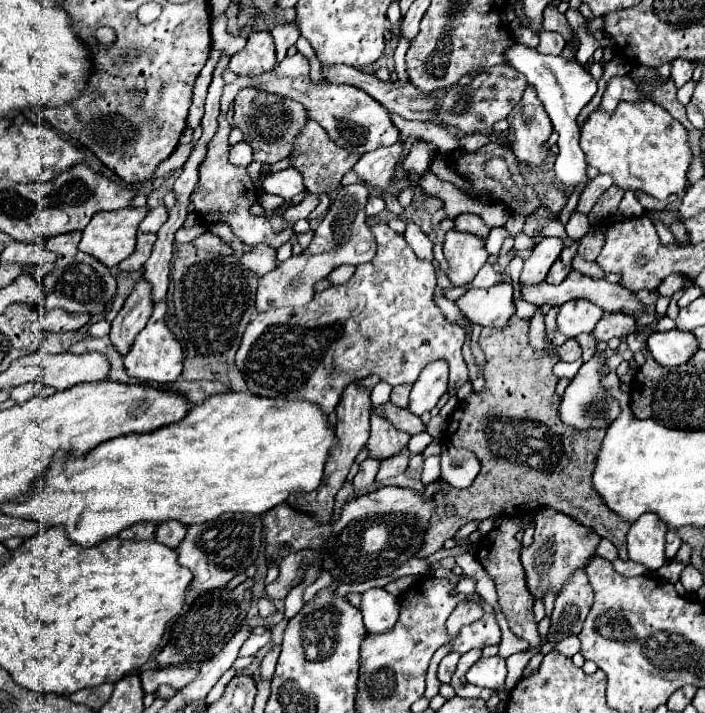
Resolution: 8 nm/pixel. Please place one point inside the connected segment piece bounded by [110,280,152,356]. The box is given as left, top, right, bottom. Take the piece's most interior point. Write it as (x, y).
(132, 318)

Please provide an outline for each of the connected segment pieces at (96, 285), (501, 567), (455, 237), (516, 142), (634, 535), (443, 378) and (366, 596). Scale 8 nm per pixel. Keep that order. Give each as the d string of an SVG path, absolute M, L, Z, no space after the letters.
M70 232L70 234L58 234L54 238L46 240L46 248L50 252L56 254L56 264L54 270L42 280L42 290L46 294L46 308L62 308L66 312L74 312L74 314L106 314L110 310L112 298L116 294L116 278L112 276L110 268L106 268L104 264L100 264L100 274L96 270L96 266L88 268L88 254L78 250L78 242L80 242L80 232Z
M518 516L504 518L496 530L492 530L490 534L486 534L480 540L478 550L476 550L476 558L484 566L488 576L492 576L492 580L496 584L496 592L498 592L498 598L500 598L500 604L502 604L502 610L506 614L510 630L514 632L514 636L526 640L530 644L530 650L536 650L536 646L540 644L540 634L538 634L538 628L536 628L538 624L534 620L534 612L532 612L532 594L526 586L526 578L524 578L522 562L520 562L522 544L514 538L514 534L518 530L520 530Z
M448 230L444 238L444 258L448 260L448 278L454 286L464 286L474 280L478 270L486 264L486 242L476 234Z
M526 86L522 100L506 120L510 124L508 146L514 156L530 166L542 164L548 154L542 150L542 144L552 134L552 124L542 102L538 102L538 96L534 94L534 86Z
M642 514L628 530L628 556L632 562L646 566L646 570L656 572L664 562L664 534L668 526L658 520L656 514Z
M444 360L428 364L422 370L418 382L414 382L408 410L416 416L430 412L438 404L440 396L446 392L446 382L448 382L448 364Z
M372 588L372 590L368 590L368 592L362 594L362 606L360 606L360 610L364 614L364 626L366 626L366 630L370 634L382 634L382 632L394 628L394 624L398 622L400 604L386 590Z

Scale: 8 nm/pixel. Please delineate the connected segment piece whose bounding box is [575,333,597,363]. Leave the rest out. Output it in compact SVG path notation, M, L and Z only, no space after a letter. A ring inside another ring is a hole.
M582 333L578 335L576 341L579 343L582 349L582 361L585 363L592 357L597 344L596 339L592 333Z

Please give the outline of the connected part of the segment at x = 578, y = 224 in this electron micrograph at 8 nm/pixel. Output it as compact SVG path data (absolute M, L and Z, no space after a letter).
M574 212L572 218L570 218L570 222L566 224L566 234L568 234L572 240L580 240L588 230L590 230L588 218L586 218L582 212Z

